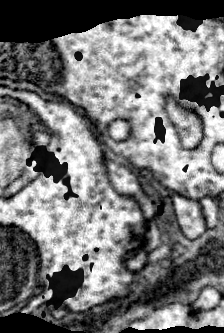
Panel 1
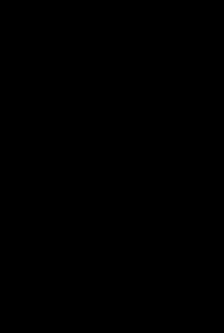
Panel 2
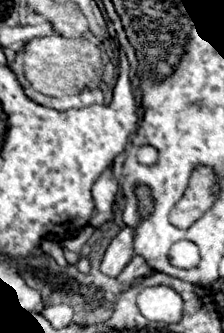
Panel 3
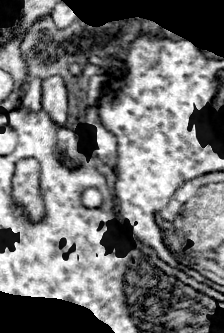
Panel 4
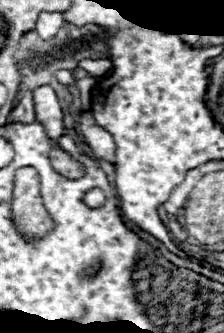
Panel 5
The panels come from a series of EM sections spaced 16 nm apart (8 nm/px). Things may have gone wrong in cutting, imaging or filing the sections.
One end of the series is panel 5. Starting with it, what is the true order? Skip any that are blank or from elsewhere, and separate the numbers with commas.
5, 3, 4, 1

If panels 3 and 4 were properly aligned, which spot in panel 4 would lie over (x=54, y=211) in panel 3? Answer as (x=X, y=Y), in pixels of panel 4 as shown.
(x=130, y=96)

